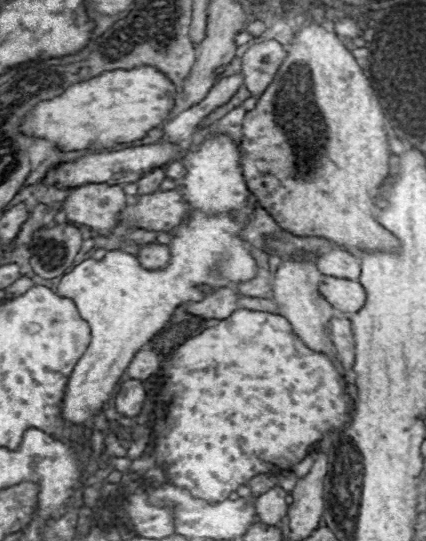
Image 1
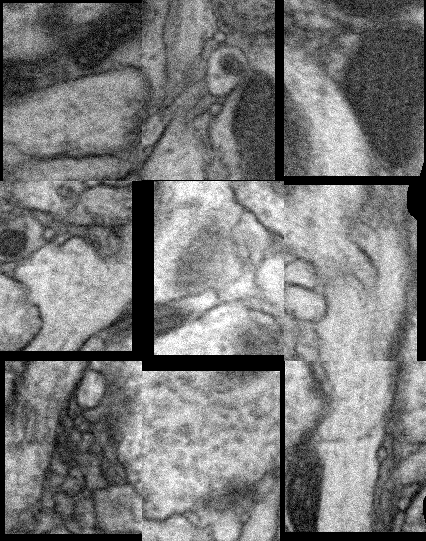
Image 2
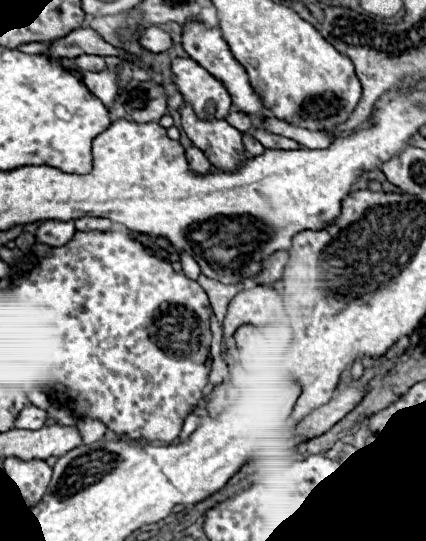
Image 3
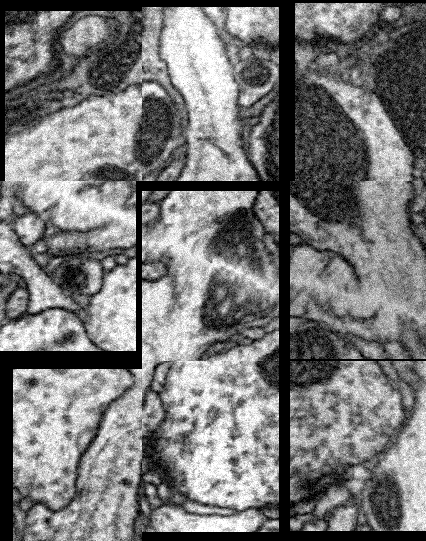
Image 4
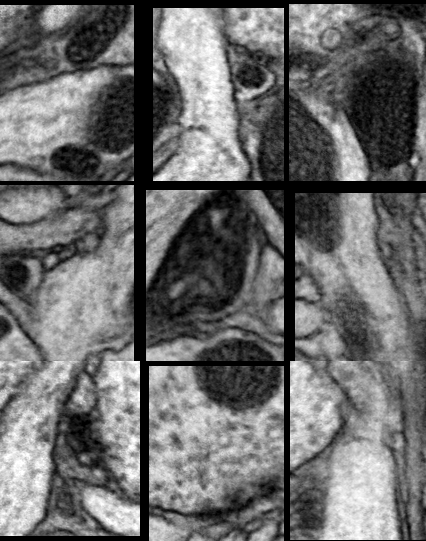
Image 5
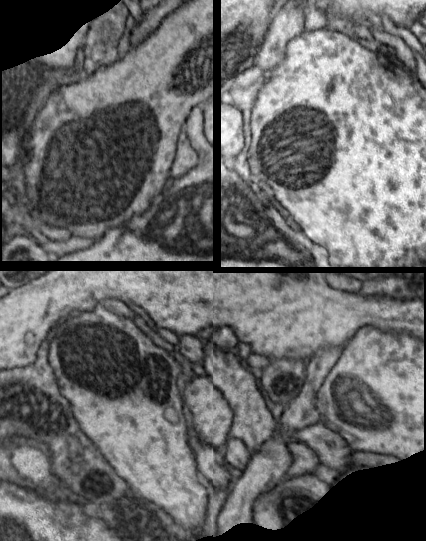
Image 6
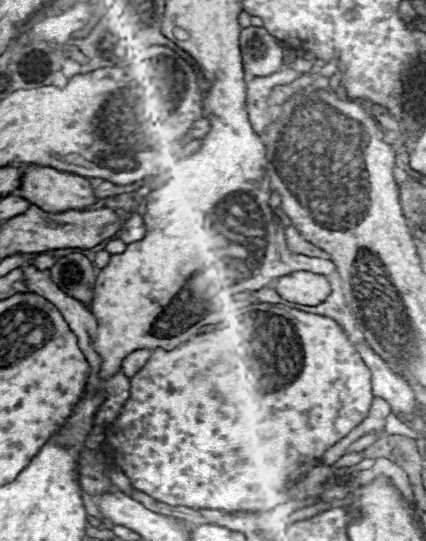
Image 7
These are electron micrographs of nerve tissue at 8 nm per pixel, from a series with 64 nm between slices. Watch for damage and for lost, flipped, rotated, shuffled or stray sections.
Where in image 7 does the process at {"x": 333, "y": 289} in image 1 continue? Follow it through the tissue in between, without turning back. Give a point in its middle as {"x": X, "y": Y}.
{"x": 304, "y": 288}

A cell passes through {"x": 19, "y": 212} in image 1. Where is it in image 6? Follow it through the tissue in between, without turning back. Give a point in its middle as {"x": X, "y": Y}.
{"x": 237, "y": 454}

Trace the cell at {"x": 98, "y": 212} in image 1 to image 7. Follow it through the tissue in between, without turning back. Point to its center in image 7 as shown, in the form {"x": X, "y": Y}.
{"x": 55, "y": 190}

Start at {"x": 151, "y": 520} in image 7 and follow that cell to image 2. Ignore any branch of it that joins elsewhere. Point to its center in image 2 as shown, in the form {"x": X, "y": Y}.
{"x": 141, "y": 516}

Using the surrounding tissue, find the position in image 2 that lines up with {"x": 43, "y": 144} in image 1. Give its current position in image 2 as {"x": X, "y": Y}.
{"x": 20, "y": 147}

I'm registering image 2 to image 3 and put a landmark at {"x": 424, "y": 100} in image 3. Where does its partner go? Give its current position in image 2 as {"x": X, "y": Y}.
{"x": 181, "y": 19}

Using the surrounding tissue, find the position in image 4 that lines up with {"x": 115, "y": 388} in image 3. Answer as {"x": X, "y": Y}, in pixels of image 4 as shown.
{"x": 328, "y": 435}

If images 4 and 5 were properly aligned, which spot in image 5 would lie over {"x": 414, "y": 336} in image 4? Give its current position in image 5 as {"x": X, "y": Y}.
{"x": 359, "y": 349}

